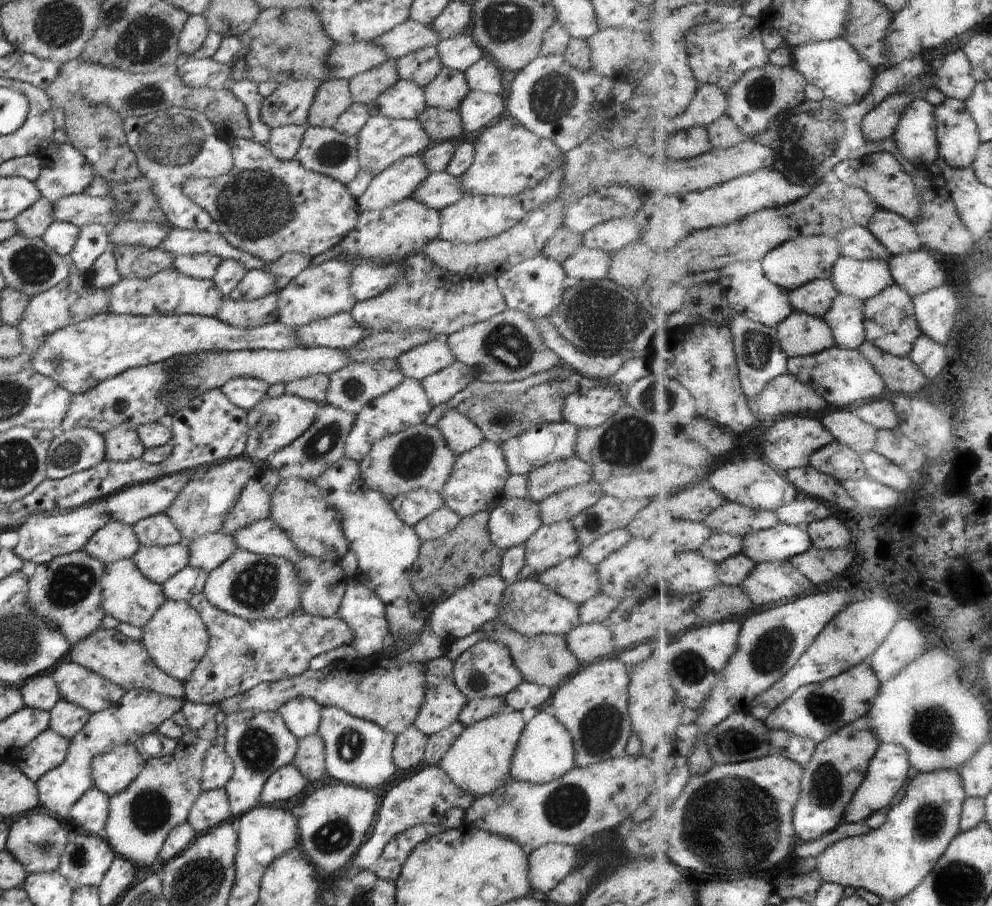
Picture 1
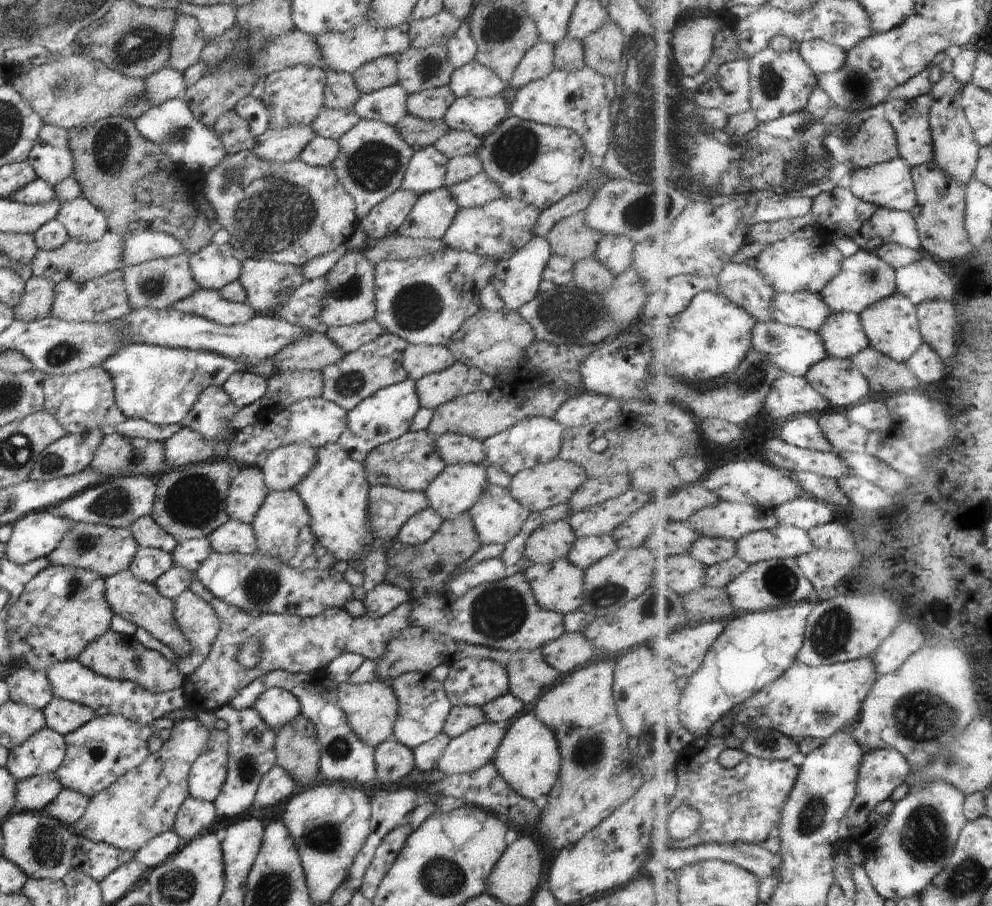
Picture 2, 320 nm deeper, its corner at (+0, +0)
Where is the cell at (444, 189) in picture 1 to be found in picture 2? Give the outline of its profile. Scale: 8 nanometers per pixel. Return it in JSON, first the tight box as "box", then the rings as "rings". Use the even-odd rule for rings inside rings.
{"box":[447,171,506,208],"rings":[[[484,171],[447,189],[460,208],[484,206],[506,197],[502,189]]]}

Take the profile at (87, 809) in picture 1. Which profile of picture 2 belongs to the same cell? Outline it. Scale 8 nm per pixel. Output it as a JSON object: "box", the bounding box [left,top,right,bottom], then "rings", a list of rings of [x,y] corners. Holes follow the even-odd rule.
{"box":[43,789,90,826],"rings":[[[64,789],[54,797],[43,809],[47,815],[72,826],[86,812],[90,799],[79,792]]]}

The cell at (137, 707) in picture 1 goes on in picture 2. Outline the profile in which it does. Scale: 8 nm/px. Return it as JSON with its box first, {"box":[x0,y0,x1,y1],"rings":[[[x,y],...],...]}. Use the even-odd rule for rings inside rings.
{"box":[15,773,62,811],"rings":[[[55,773],[19,780],[15,786],[16,811],[42,811],[62,788]]]}

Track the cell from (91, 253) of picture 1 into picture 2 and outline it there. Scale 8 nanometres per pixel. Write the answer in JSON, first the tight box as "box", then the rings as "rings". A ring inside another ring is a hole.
{"box":[55,197,109,243],"rings":[[[84,197],[63,202],[55,218],[67,230],[69,238],[79,243],[100,240],[109,230],[103,212]]]}

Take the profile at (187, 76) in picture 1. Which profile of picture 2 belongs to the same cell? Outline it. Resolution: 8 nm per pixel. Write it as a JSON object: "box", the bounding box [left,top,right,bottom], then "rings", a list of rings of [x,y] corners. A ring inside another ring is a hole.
{"box":[143,66,187,106],"rings":[[[166,66],[143,79],[145,96],[153,106],[158,106],[170,99],[182,99],[187,86],[183,73]]]}

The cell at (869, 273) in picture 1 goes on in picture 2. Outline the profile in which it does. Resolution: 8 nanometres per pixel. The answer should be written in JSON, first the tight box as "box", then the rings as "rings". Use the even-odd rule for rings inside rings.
{"box":[822,249,899,315],"rings":[[[860,249],[860,252],[844,262],[842,274],[834,278],[834,284],[830,288],[825,288],[822,293],[824,300],[830,304],[830,308],[836,310],[854,310],[854,313],[861,315],[864,310],[873,307],[876,302],[896,294],[899,290],[896,282],[896,268],[890,266],[886,260],[882,260],[874,252],[866,252],[866,249]]]}

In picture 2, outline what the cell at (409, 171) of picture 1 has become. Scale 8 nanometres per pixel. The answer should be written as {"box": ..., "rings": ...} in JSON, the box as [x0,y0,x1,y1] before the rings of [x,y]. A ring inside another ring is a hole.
{"box":[401,145,448,194],"rings":[[[434,145],[413,152],[401,182],[401,188],[421,194],[443,186],[448,157]]]}

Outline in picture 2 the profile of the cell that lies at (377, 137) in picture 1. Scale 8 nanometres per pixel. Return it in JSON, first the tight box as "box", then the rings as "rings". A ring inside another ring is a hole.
{"box":[331,119,415,222],"rings":[[[360,119],[338,142],[340,150],[331,166],[352,197],[354,214],[361,222],[374,206],[401,189],[406,167],[415,150],[393,126],[368,119]]]}

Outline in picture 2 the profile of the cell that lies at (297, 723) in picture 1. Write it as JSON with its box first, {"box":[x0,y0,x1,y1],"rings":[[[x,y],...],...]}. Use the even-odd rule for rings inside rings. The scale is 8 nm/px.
{"box":[253,687,301,730],"rings":[[[278,687],[262,691],[253,708],[273,730],[278,730],[301,713],[298,699],[290,691]]]}

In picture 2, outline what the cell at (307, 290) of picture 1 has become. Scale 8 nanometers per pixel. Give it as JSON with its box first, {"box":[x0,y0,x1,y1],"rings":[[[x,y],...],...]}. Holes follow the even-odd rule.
{"box":[320,250,376,328],"rings":[[[348,250],[336,262],[332,270],[324,276],[327,280],[327,295],[323,303],[320,320],[326,328],[365,323],[376,318],[374,269],[363,257],[361,251]]]}

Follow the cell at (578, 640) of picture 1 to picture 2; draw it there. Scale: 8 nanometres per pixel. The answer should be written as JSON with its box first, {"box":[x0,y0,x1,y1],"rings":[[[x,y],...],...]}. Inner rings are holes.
{"box":[541,633,594,674],"rings":[[[562,633],[556,640],[541,648],[544,660],[559,674],[571,673],[592,660],[594,649],[584,633]]]}

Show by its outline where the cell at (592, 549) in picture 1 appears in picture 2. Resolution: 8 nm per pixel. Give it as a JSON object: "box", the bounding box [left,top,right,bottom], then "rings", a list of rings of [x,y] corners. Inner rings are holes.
{"box":[567,535,619,571],"rings":[[[598,535],[579,538],[571,546],[567,559],[579,569],[585,571],[590,565],[613,553],[619,546],[610,535]]]}

